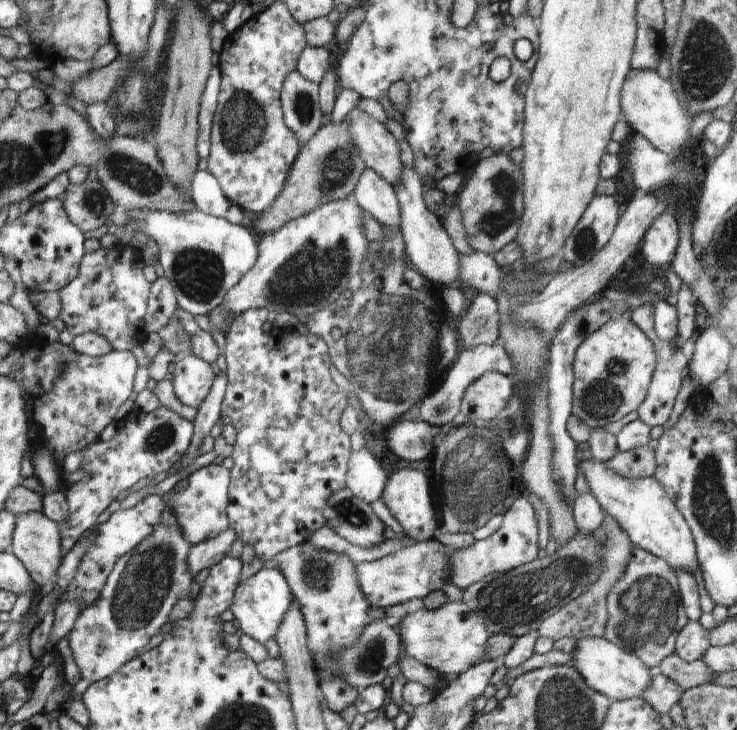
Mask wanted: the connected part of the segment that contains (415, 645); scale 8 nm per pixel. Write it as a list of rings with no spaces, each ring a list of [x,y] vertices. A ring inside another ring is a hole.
[[[465,600],[446,601],[435,609],[419,609],[402,616],[397,623],[397,633],[400,644],[405,647],[406,656],[433,668],[440,675],[457,677],[486,656],[486,644],[491,634],[484,626],[483,617],[478,616]]]

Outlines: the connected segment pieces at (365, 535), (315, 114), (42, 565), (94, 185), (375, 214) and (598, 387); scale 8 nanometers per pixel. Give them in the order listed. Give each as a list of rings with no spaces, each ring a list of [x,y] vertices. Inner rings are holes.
[[[346,487],[330,494],[323,515],[325,525],[354,546],[374,548],[385,539],[386,526],[372,511],[371,504],[354,496]]]
[[[294,69],[286,74],[286,80],[280,90],[280,102],[286,126],[294,132],[301,147],[308,144],[308,140],[318,132],[318,129],[326,121],[326,117],[320,110],[319,84],[302,78],[298,70]]]
[[[29,512],[17,516],[17,528],[13,534],[13,544],[8,552],[17,556],[18,560],[25,564],[34,584],[39,588],[48,580],[56,579],[65,555],[62,554],[61,540],[61,527],[57,521],[50,520],[50,517],[42,512]]]
[[[86,178],[83,183],[69,185],[65,195],[62,206],[66,216],[80,232],[96,230],[109,223],[108,218],[116,208],[100,180]]]
[[[364,168],[353,193],[356,204],[381,225],[400,227],[400,204],[394,188],[372,168]]]
[[[631,310],[612,316],[578,345],[573,360],[572,415],[592,430],[636,410],[647,395],[658,354],[652,341],[630,320]]]

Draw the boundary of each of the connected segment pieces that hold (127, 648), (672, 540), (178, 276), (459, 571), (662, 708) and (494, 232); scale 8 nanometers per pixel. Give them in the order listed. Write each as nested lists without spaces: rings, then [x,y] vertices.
[[[172,514],[169,515],[169,518],[168,526],[158,524],[148,538],[143,538],[133,551],[127,552],[116,561],[112,572],[109,572],[108,578],[106,578],[106,584],[100,591],[98,600],[94,604],[90,604],[88,608],[81,610],[74,622],[74,628],[68,635],[68,642],[80,672],[80,679],[84,678],[92,684],[114,674],[118,668],[124,666],[134,656],[138,656],[140,648],[144,648],[150,642],[150,638],[160,632],[160,628],[168,622],[168,615],[178,600],[190,599],[189,590],[194,575],[188,572],[186,558],[188,558],[188,552],[192,546],[182,536],[182,530],[178,528],[176,518]]]
[[[593,459],[579,462],[577,471],[582,472],[582,476],[586,478],[590,494],[598,500],[602,512],[612,516],[622,526],[632,544],[663,558],[674,570],[691,572],[698,568],[696,544],[690,527],[654,476],[636,480],[622,478],[605,463]]]
[[[195,208],[194,210],[191,210],[190,212],[168,212],[168,211],[158,211],[158,210],[132,210],[132,212],[127,212],[128,214],[128,220],[127,224],[124,226],[124,230],[132,230],[135,233],[138,231],[142,231],[145,236],[149,239],[152,239],[156,242],[158,248],[159,248],[159,258],[158,258],[158,264],[160,264],[164,270],[164,277],[166,277],[166,280],[172,284],[172,288],[174,289],[174,296],[177,300],[177,306],[179,308],[182,308],[182,310],[186,310],[186,312],[189,312],[192,314],[192,316],[204,316],[209,315],[218,305],[220,305],[220,302],[224,300],[224,296],[226,292],[229,291],[230,288],[236,286],[238,282],[240,282],[240,279],[254,264],[256,264],[256,256],[258,253],[258,244],[260,239],[257,235],[253,233],[253,231],[250,228],[246,228],[241,225],[235,225],[231,224],[226,220],[224,217],[215,217],[214,215],[206,214],[205,212],[202,212],[201,210],[198,210]]]
[[[517,498],[503,514],[500,528],[488,538],[474,541],[472,546],[465,549],[456,549],[452,556],[450,571],[451,584],[466,591],[470,584],[482,580],[490,573],[502,574],[523,564],[532,562],[538,556],[538,522],[532,504],[528,499]]]
[[[660,672],[652,678],[648,690],[642,694],[642,700],[650,704],[658,714],[666,714],[674,704],[678,704],[684,691]]]
[[[504,152],[479,159],[473,171],[464,179],[464,187],[458,192],[458,208],[462,213],[462,224],[476,252],[494,255],[516,239],[520,218],[524,212],[522,198],[522,170]]]

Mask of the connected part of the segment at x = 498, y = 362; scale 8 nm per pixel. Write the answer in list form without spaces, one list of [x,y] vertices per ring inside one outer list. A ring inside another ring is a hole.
[[[496,342],[491,345],[478,345],[460,351],[454,362],[448,367],[447,372],[442,374],[444,380],[439,381],[438,388],[430,396],[426,396],[426,400],[423,399],[417,406],[418,417],[426,422],[426,424],[430,424],[430,426],[440,427],[450,424],[460,410],[460,404],[462,404],[461,398],[464,392],[466,392],[466,388],[476,378],[488,371],[496,371],[504,376],[514,378],[516,368],[514,368],[514,362],[508,356],[505,347]]]

